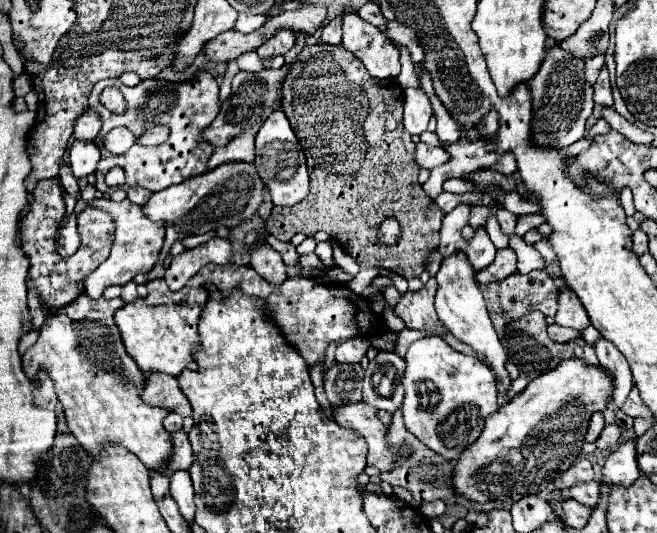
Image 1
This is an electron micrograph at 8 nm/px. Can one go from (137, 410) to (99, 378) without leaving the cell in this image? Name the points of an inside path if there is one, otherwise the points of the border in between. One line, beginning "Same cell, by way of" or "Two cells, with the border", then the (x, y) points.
Same cell, by way of (114, 400)

